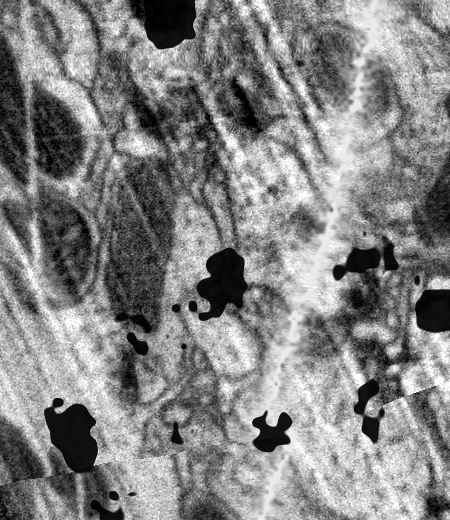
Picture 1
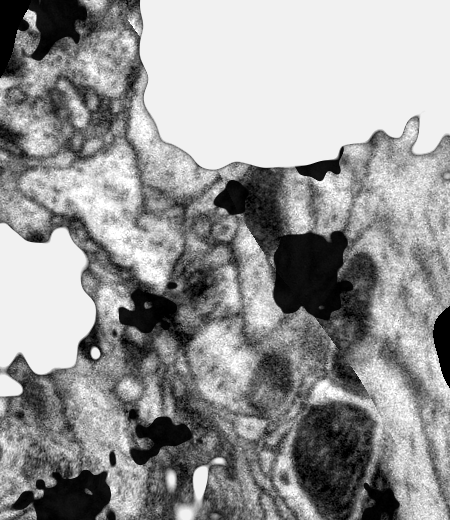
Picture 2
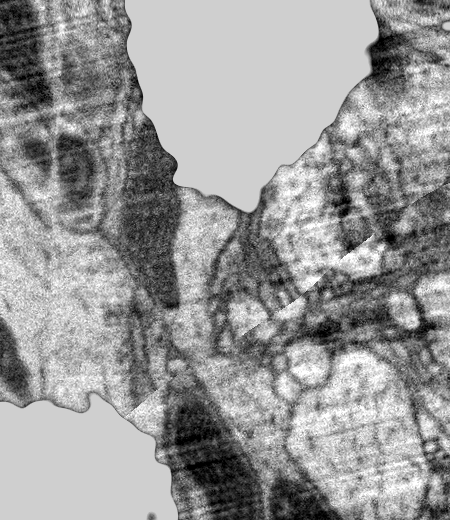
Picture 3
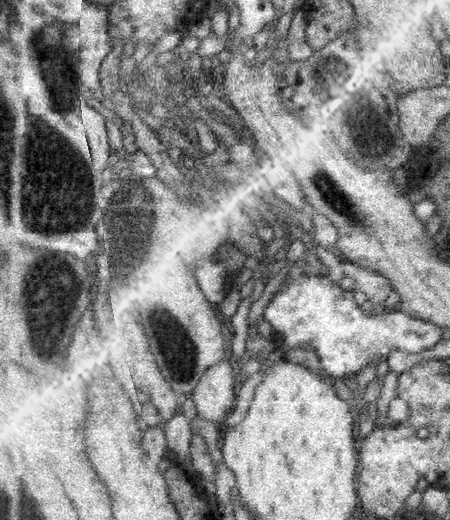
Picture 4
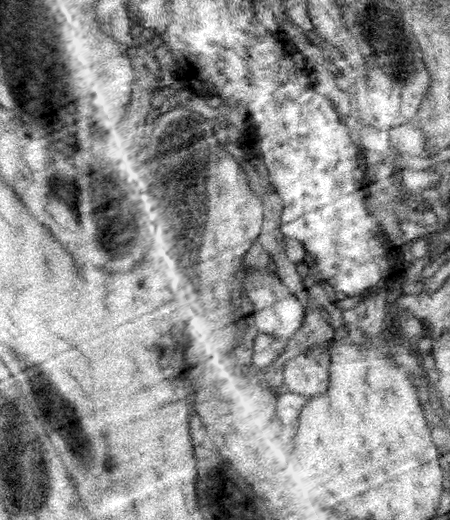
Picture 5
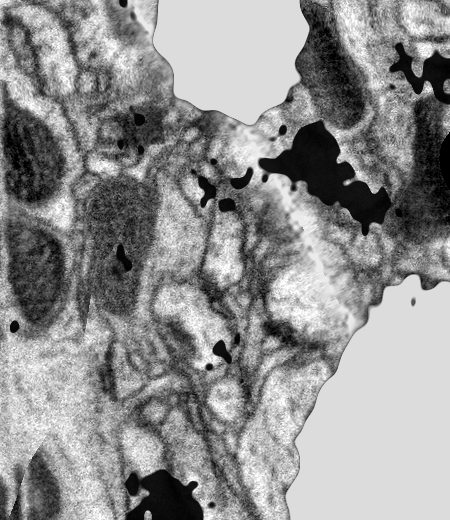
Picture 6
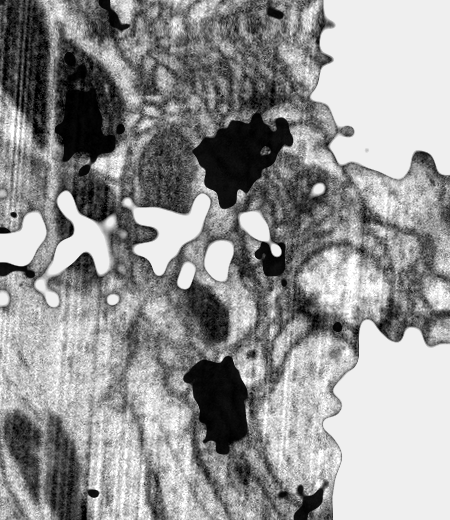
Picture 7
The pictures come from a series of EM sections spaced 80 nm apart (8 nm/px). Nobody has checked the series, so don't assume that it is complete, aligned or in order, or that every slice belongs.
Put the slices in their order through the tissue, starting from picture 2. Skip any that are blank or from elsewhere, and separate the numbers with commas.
2, 4, 7, 6, 1, 5, 3

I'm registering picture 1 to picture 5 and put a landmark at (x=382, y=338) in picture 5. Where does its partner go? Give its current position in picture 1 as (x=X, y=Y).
(x=346, y=363)

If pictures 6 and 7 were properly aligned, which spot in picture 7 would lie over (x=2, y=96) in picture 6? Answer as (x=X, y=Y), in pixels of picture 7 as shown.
(x=58, y=35)

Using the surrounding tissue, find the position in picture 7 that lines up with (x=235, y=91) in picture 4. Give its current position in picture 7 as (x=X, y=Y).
(x=272, y=39)

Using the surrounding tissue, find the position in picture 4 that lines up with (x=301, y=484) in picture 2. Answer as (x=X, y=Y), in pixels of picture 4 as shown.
(x=78, y=152)

